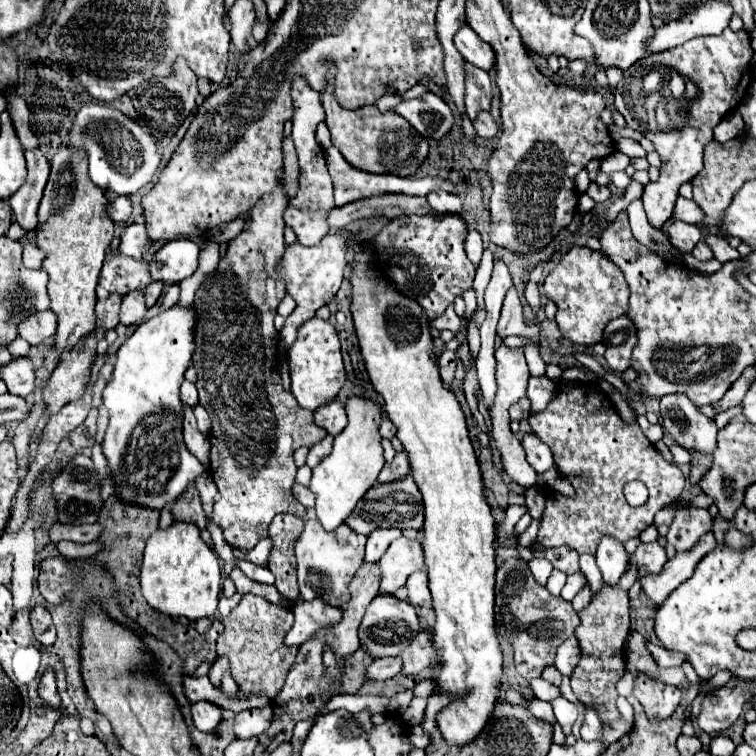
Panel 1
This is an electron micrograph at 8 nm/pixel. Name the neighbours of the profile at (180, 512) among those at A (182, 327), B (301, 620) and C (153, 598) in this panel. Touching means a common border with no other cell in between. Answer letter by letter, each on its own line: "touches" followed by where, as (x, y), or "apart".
A: touches (181, 495)
B: apart
C: touches (189, 522)

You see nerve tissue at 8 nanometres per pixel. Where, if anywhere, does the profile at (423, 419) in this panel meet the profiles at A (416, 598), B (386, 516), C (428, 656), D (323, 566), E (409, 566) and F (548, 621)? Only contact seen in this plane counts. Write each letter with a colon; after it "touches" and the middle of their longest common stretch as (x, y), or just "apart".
A: touches (428, 579)
B: touches (422, 500)
C: touches (434, 647)
D: apart
E: touches (422, 551)
F: touches (494, 605)

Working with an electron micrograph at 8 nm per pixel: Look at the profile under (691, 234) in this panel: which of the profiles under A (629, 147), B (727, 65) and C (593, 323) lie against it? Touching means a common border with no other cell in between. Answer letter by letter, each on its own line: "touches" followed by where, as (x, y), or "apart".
A: apart
B: touches (665, 221)
C: apart

